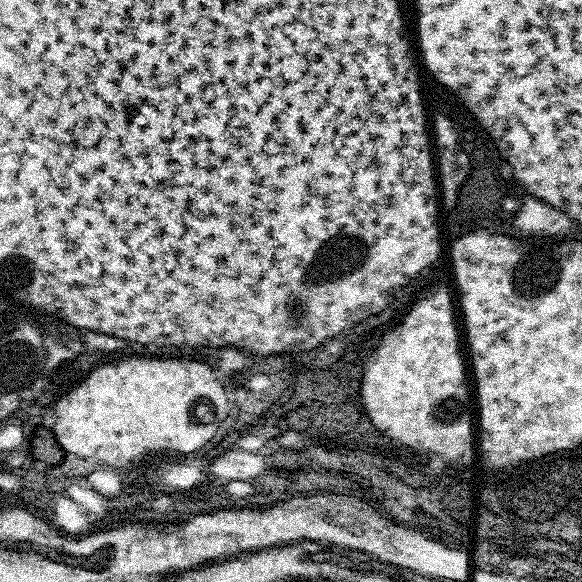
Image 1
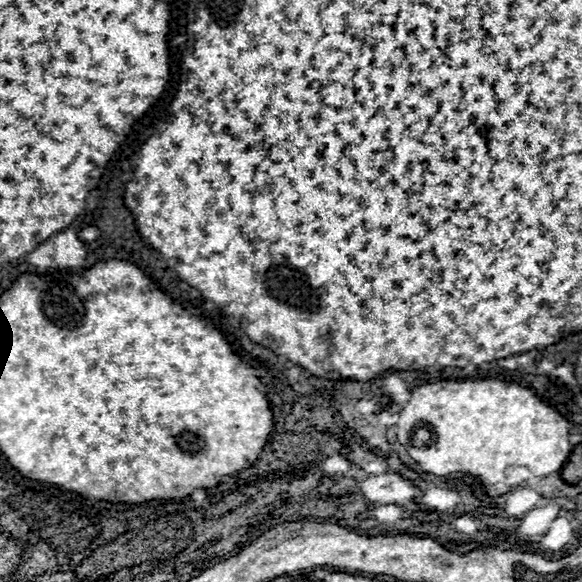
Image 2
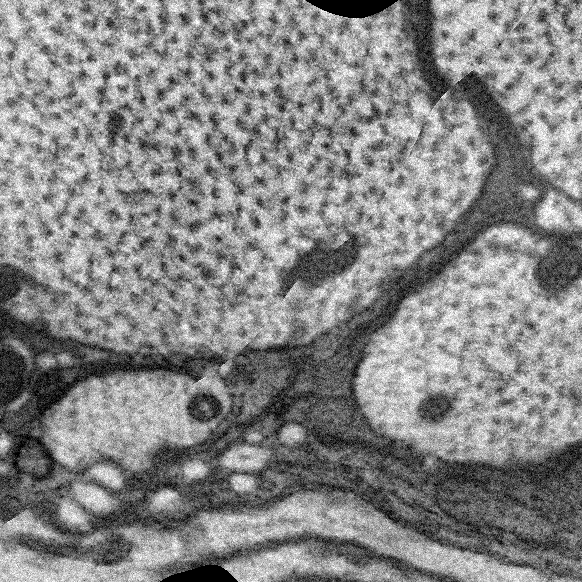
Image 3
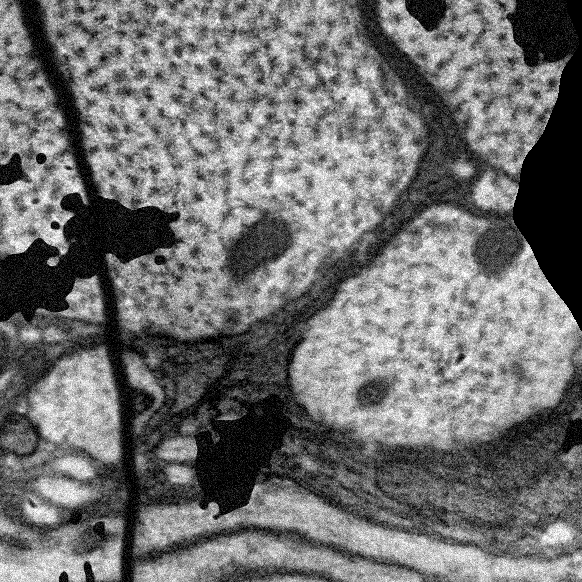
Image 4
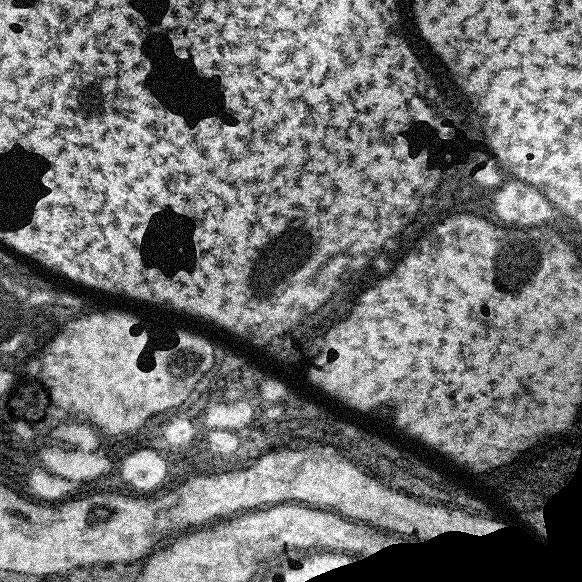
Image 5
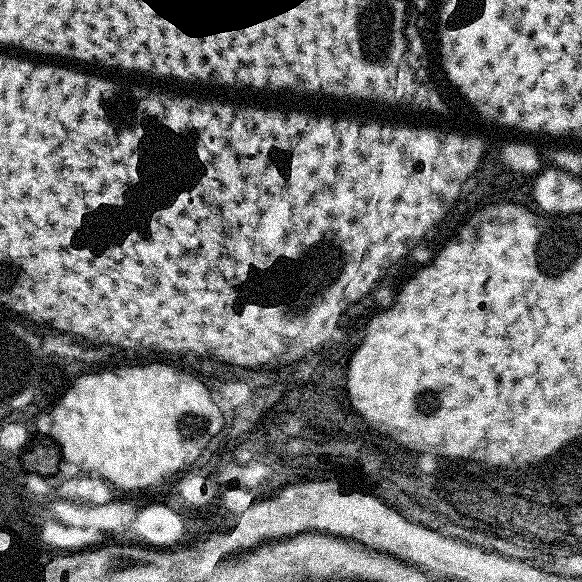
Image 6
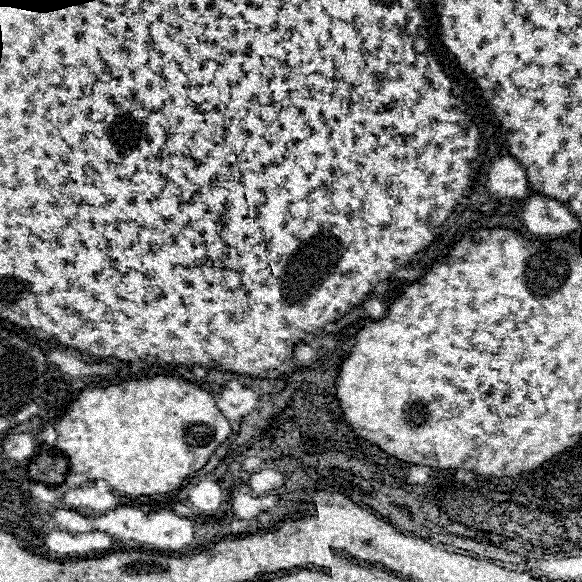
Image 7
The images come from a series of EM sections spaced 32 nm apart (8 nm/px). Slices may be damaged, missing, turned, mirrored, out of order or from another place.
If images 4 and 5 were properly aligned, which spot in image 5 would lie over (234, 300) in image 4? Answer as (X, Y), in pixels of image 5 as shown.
(254, 313)

